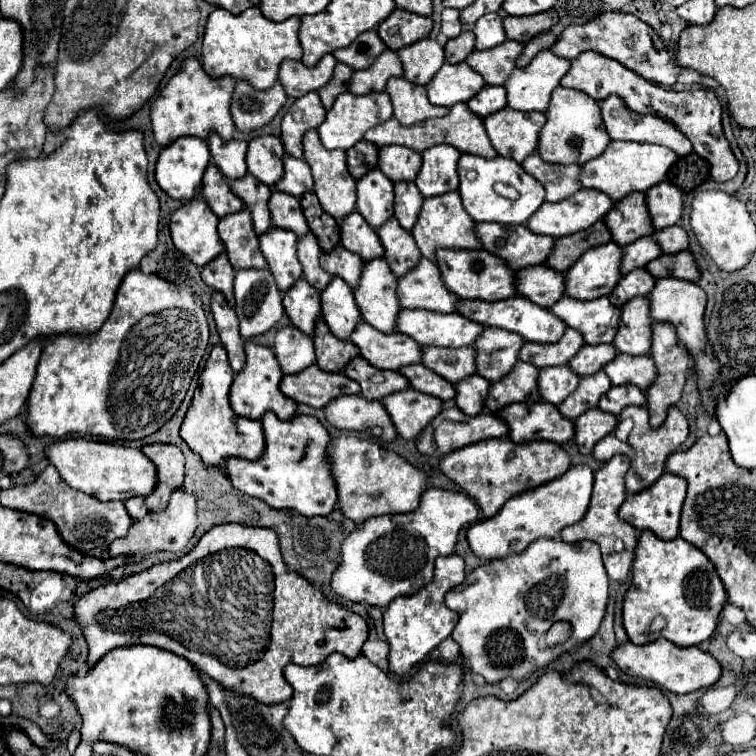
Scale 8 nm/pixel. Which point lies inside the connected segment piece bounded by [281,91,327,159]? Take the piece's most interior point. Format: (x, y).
(306, 112)

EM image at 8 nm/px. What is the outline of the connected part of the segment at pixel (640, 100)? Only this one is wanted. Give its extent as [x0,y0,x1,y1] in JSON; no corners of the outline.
[561,51,739,183]

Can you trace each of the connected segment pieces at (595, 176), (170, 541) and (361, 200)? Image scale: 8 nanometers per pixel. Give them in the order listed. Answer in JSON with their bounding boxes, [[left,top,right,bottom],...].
[[579,141,677,201],[109,489,197,563],[357,169,393,227]]

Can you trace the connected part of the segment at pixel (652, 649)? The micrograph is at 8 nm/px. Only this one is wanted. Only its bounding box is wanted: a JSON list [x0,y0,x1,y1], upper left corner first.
[611,639,721,695]

